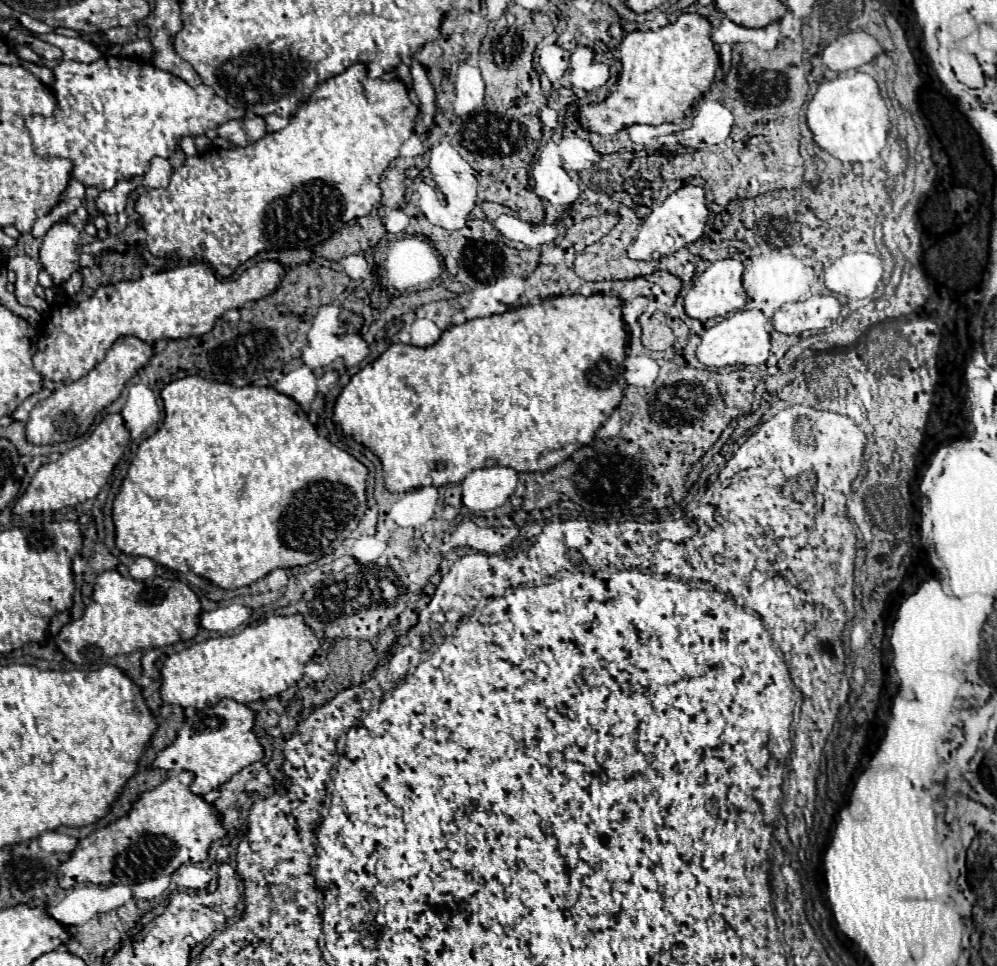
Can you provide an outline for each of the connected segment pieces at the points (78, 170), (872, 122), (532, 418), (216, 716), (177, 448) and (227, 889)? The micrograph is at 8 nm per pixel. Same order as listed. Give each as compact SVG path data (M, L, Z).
M104 56L94 64L62 60L54 68L54 76L56 80L52 84L52 92L56 96L58 110L50 118L26 118L34 150L40 156L70 158L74 162L72 178L80 180L84 186L96 186L98 190L108 190L122 178L144 174L154 156L170 158L178 148L178 140L182 136L200 136L206 134L206 130L218 128L228 120L242 120L246 116L242 108L232 108L224 98L216 96L210 86L200 84L198 88L190 88L184 80L176 78L170 72L124 56Z
M848 72L818 86L806 110L814 142L842 162L870 162L886 144L890 120L876 80L864 72Z
M592 294L592 296L556 296L556 298L547 298L542 304L534 306L526 306L526 308L516 308L516 310L510 310L510 312L504 312L504 314L494 314L494 316L488 316L488 318L474 318L474 320L466 320L464 324L460 326L450 326L448 330L442 332L440 340L432 346L426 346L426 348L416 348L416 346L410 346L410 344L390 344L372 364L364 366L358 374L354 374L350 378L350 382L344 386L342 394L338 396L336 404L334 404L334 414L332 414L332 422L338 424L342 428L344 434L352 436L356 442L364 444L368 450L372 450L380 462L382 462L382 470L384 470L384 482L386 482L386 490L388 492L408 492L412 488L420 488L420 486L444 486L444 484L456 484L456 482L462 482L466 478L466 474L470 474L472 470L478 470L478 468L488 468L488 466L506 466L506 468L514 468L516 472L544 472L544 470L550 470L554 468L556 464L560 464L562 460L566 460L578 446L586 446L592 442L596 430L608 420L608 416L612 414L612 410L620 404L622 400L622 392L624 392L624 368L622 368L622 362L626 358L626 328L624 328L624 322L622 322L622 302L620 298L614 298L614 296L600 296L600 294Z
M222 700L214 706L208 706L182 724L176 740L168 748L158 752L152 768L192 772L194 780L190 784L190 790L198 796L204 796L206 792L216 790L218 786L228 782L248 764L262 758L262 746L252 732L252 722L254 712L234 700Z
M186 376L186 378L170 382L162 390L162 400L166 408L164 424L158 428L156 434L140 442L136 458L132 460L128 474L120 486L120 492L114 500L112 520L116 526L116 548L120 552L128 556L150 558L156 564L168 570L182 572L182 574L194 572L196 576L206 578L220 588L234 590L240 586L250 586L252 582L260 580L262 576L266 576L268 572L276 568L306 566L326 554L332 554L346 540L346 536L358 526L366 510L366 494L364 494L366 476L368 476L366 466L360 464L352 454L336 448L330 440L318 436L314 426L308 422L306 412L292 398L276 392L274 388L266 388L266 386L264 388L256 388L256 386L234 388L230 384L210 382L200 376Z
M220 864L220 872L218 872L218 888L212 894L220 894L220 928L226 922L224 910L226 908L234 908L238 902L238 886L236 886L236 872L232 866L228 864Z

